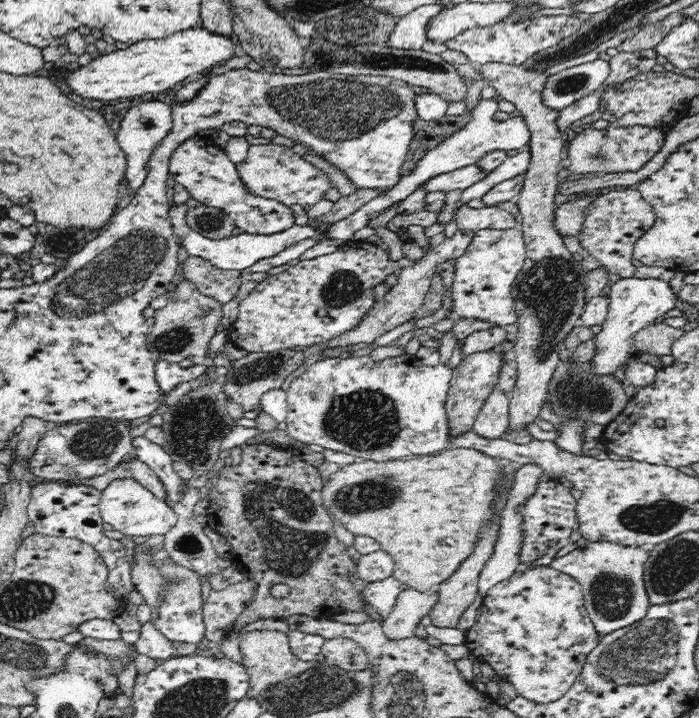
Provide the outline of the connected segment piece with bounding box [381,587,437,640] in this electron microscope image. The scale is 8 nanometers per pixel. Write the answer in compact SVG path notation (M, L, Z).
M410 587L401 591L392 612L381 622L384 634L390 640L415 636L416 625L429 614L436 601L437 592L427 594Z

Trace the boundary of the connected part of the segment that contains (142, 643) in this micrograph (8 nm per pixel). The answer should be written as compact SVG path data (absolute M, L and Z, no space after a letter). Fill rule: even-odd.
M145 622L139 630L139 639L134 644L137 654L146 654L154 660L168 660L178 656L173 642L156 628L154 622Z

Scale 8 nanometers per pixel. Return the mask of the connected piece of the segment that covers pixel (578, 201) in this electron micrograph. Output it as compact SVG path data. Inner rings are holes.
M586 194L578 196L575 200L570 200L555 209L555 229L558 234L564 236L579 236L582 222L584 222L584 210L594 202Z

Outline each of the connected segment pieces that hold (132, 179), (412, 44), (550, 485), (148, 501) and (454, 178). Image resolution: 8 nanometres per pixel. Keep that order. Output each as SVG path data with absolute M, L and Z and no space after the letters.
M147 98L126 112L118 127L118 132L116 132L116 140L118 140L118 144L120 144L120 148L124 151L126 157L125 178L128 191L138 191L140 186L142 186L148 172L146 166L149 165L150 152L166 138L172 127L173 120L170 102Z
M428 4L422 5L418 8L404 14L404 16L397 19L394 30L390 33L390 36L386 42L388 47L394 49L404 50L419 50L427 41L427 26L432 17L435 17L445 7L441 4Z
M546 476L532 498L528 498L520 513L523 518L523 534L525 535L520 548L520 562L523 566L549 566L555 554L570 542L572 528L577 523L577 500L572 497L570 489L562 485L556 478Z
M132 476L112 480L101 491L101 501L98 505L104 523L110 524L113 530L120 531L126 537L165 535L177 523L177 514L173 507L168 506L165 501L158 500Z
M475 164L464 166L464 168L432 177L421 189L425 190L426 193L464 191L472 184L476 184L475 182L487 177L488 174L490 172L485 172L483 168L478 168Z

